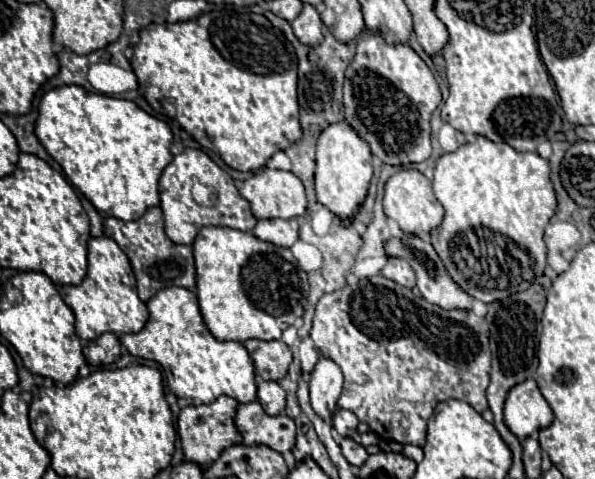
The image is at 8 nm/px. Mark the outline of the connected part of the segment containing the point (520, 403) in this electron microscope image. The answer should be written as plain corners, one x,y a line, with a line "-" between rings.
535,380
517,384
505,400
505,424
519,438
525,440
553,422
553,410
539,392

